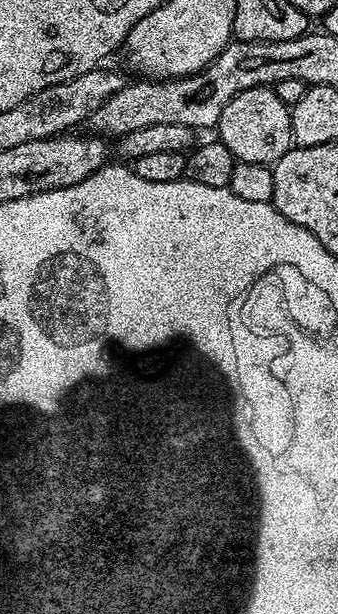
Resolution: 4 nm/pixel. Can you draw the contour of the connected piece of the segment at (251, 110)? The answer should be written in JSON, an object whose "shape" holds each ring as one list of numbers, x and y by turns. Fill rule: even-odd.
{"shape":[[255,86,238,92,222,108,218,140,233,154,236,162,249,162,271,167,292,149,292,112,278,100,272,86]]}

